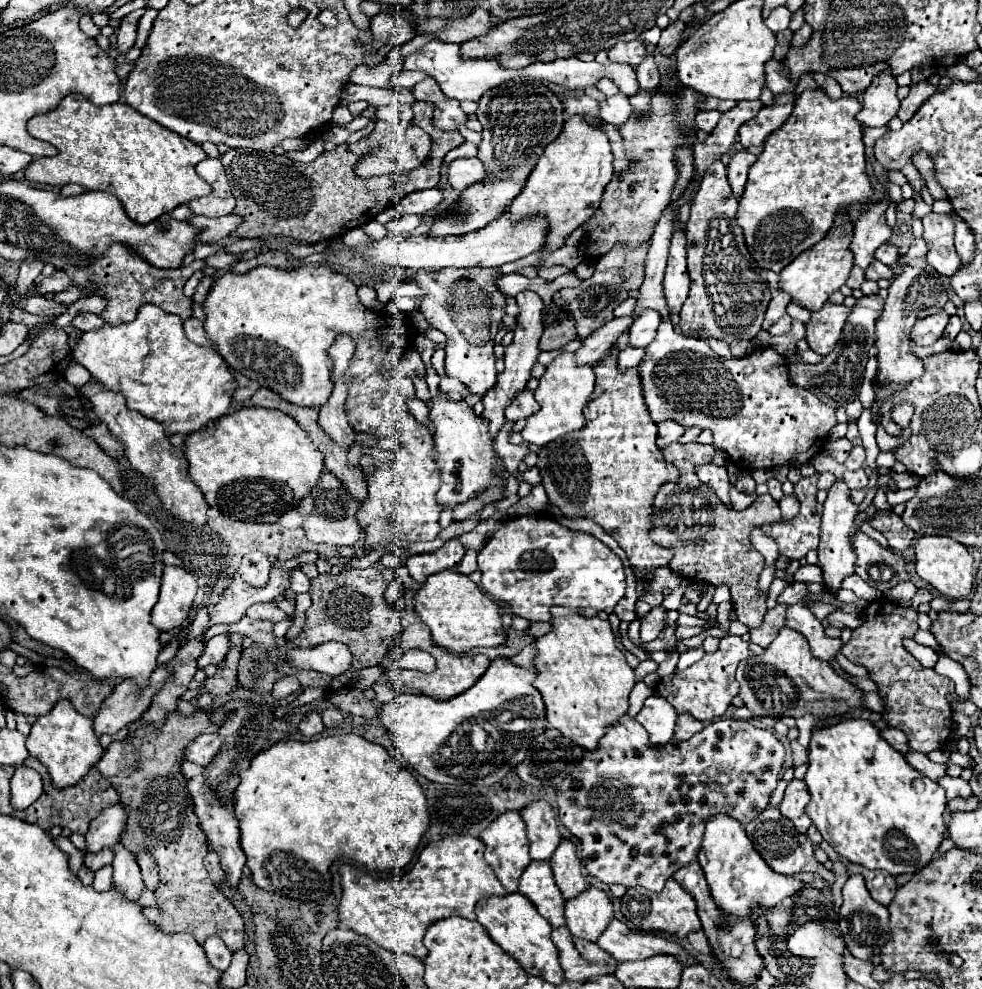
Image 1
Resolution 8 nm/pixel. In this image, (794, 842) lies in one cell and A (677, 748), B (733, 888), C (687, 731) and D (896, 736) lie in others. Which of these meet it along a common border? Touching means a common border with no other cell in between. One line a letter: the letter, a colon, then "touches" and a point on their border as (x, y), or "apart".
A: touches (756, 816)
B: touches (762, 856)
C: apart
D: apart

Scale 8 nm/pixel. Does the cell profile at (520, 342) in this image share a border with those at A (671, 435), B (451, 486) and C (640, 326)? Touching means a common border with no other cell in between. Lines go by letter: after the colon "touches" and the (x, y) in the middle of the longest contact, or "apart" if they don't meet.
A: apart
B: touches (488, 426)
C: apart

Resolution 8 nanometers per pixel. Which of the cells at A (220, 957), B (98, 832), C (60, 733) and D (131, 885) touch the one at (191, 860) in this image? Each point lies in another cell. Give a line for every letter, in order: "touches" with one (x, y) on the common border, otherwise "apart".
A: touches (221, 940)
B: touches (125, 819)
C: touches (100, 758)
D: touches (126, 849)

